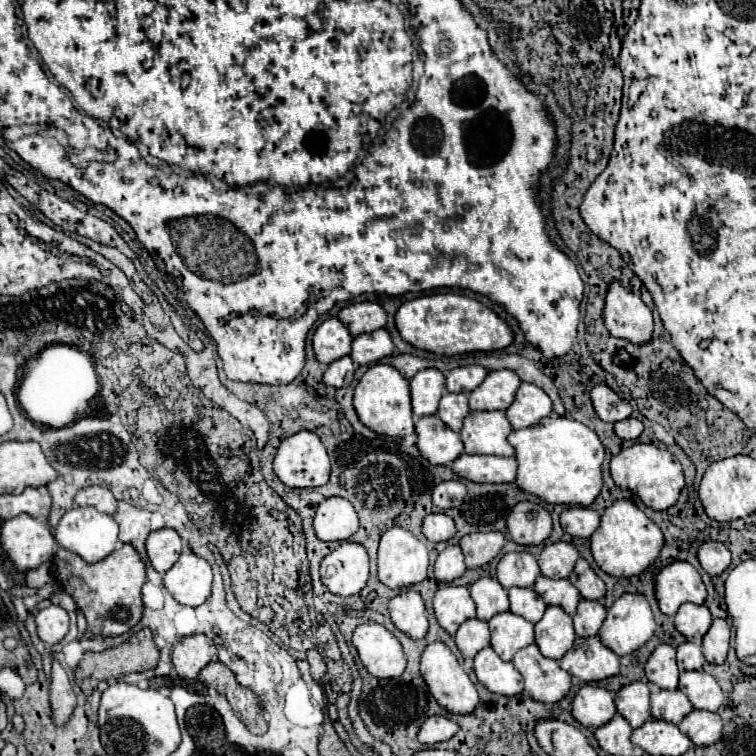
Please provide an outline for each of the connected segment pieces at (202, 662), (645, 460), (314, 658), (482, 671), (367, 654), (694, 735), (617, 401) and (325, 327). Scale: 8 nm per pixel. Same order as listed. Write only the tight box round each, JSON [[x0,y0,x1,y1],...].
[[172,636,216,678],[610,444,684,510],[308,650,326,682],[474,646,524,696],[352,624,406,678],[678,710,722,746],[590,384,632,424],[312,316,354,364]]

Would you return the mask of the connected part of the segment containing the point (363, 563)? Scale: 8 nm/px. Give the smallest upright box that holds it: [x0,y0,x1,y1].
[320,542,370,596]

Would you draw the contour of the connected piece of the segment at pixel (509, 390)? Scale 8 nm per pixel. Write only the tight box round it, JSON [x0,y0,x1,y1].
[470,370,522,410]

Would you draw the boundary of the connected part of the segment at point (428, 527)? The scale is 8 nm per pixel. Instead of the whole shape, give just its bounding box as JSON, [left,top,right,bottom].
[422,512,456,542]

